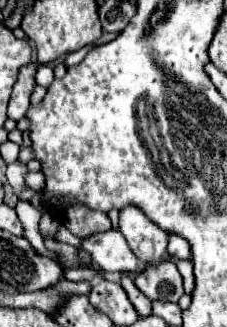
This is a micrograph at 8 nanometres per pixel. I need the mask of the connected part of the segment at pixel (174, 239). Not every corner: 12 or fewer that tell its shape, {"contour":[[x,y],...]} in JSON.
{"contour":[[170,234],[168,254],[174,258],[190,258],[190,244]]}

